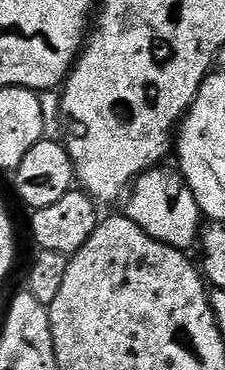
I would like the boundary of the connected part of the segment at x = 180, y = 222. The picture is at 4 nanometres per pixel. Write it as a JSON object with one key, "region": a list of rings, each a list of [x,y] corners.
{"region":[[[169,164],[154,166],[153,169],[140,174],[128,191],[123,213],[126,218],[139,224],[139,228],[143,228],[147,236],[168,246],[174,246],[176,250],[188,251],[189,245],[192,242],[194,245],[202,233],[203,215],[180,169],[170,166]]]}

